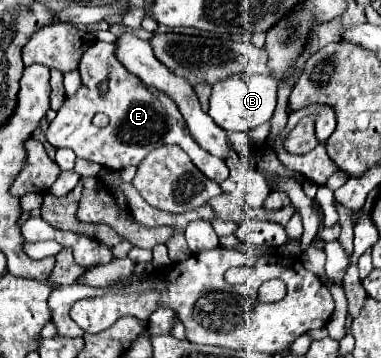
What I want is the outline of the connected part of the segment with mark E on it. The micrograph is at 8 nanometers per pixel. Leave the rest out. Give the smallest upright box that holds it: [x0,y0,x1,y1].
[45,42,229,182]

